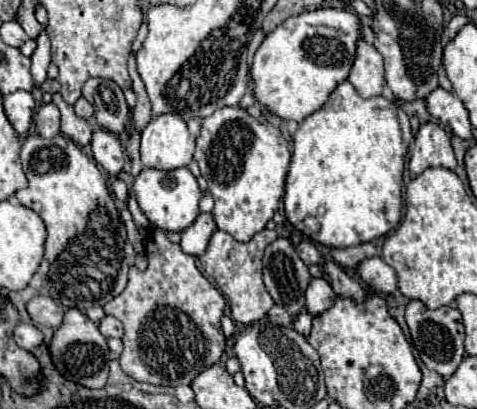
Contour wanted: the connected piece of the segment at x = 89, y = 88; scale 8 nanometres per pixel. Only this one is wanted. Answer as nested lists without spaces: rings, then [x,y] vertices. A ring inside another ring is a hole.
[[[92,77],[84,83],[82,95],[94,105],[96,121],[100,127],[104,127],[110,133],[122,133],[130,119],[130,107],[126,105],[122,89],[112,81],[104,77]]]

